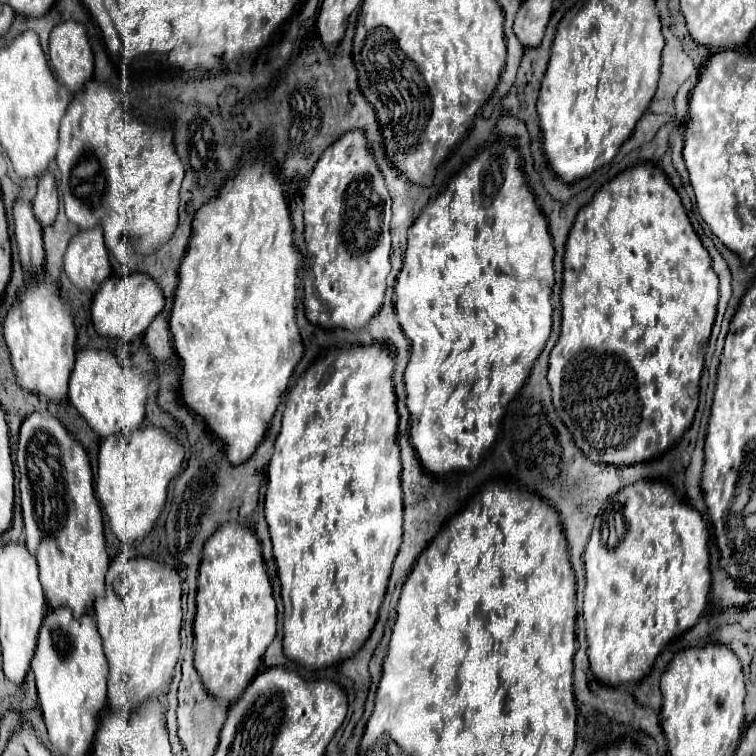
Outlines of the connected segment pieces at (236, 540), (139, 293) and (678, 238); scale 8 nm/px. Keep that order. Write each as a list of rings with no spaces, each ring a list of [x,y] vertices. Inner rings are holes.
[[[239,524],[217,528],[217,532],[205,542],[203,548],[203,560],[197,580],[197,614],[193,622],[193,638],[195,638],[193,666],[199,672],[209,694],[223,698],[227,702],[235,702],[241,696],[241,692],[245,692],[247,684],[253,680],[267,646],[275,638],[275,632],[277,632],[277,610],[257,534],[251,528],[241,528]]]
[[[135,272],[129,278],[123,278],[119,282],[115,276],[111,276],[97,290],[91,306],[91,318],[93,318],[95,330],[101,336],[133,340],[147,330],[147,326],[153,322],[153,318],[161,312],[163,306],[165,306],[165,298],[163,298],[161,286],[149,274]]]
[[[635,164],[629,166],[623,174],[613,178],[605,188],[601,188],[593,200],[583,206],[575,218],[575,224],[569,232],[569,240],[565,244],[565,260],[563,260],[563,290],[561,290],[561,334],[557,338],[555,348],[549,356],[549,372],[547,380],[553,392],[553,406],[555,412],[561,416],[569,432],[573,434],[575,444],[583,450],[583,454],[599,464],[637,464],[651,460],[653,456],[665,452],[675,442],[681,440],[683,432],[689,428],[693,414],[699,402],[699,378],[703,370],[707,340],[711,336],[711,326],[717,312],[719,288],[717,288],[717,274],[711,266],[711,258],[703,248],[701,240],[697,238],[685,208],[681,204],[679,194],[669,184],[667,176],[655,164]]]

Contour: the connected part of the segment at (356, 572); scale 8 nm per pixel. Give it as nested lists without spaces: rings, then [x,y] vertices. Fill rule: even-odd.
[[[371,344],[371,346],[345,346],[339,350],[329,350],[329,354],[321,354],[315,364],[311,364],[303,376],[295,382],[295,386],[289,392],[287,406],[283,412],[283,424],[281,432],[275,440],[275,450],[267,468],[269,486],[265,494],[265,518],[271,532],[273,542],[273,554],[277,562],[277,574],[281,582],[281,600],[285,606],[283,616],[283,652],[287,658],[311,666],[311,668],[323,668],[331,666],[335,662],[341,662],[349,656],[353,656],[367,636],[371,634],[371,628],[377,620],[377,610],[383,602],[387,580],[391,576],[391,564],[397,556],[399,544],[401,544],[401,526],[403,526],[403,500],[401,500],[401,450],[397,442],[397,426],[399,426],[399,414],[395,408],[395,388],[393,388],[393,370],[395,370],[395,356],[385,344]],[[337,354],[337,364],[331,362]]]

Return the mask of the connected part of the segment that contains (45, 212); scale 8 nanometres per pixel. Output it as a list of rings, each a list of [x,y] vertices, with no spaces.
[[[45,172],[39,178],[37,184],[37,194],[33,198],[33,212],[37,220],[43,226],[49,226],[55,222],[57,212],[59,212],[59,190],[57,190],[57,180],[51,172]]]

